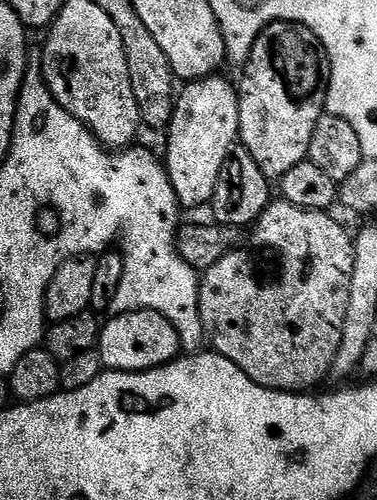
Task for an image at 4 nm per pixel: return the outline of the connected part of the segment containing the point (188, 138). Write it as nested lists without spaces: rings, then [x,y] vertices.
[[[211,75],[202,78],[201,81],[191,81],[185,86],[186,90],[179,92],[176,97],[176,104],[174,106],[174,115],[170,118],[168,126],[168,134],[170,138],[166,141],[166,157],[164,156],[164,166],[170,178],[170,183],[174,188],[174,194],[178,198],[179,206],[186,207],[186,205],[202,205],[211,200],[214,195],[214,189],[218,185],[218,175],[222,170],[222,164],[226,161],[226,156],[230,154],[230,150],[235,148],[236,142],[239,140],[238,136],[238,90],[233,84],[222,78],[222,75]]]

